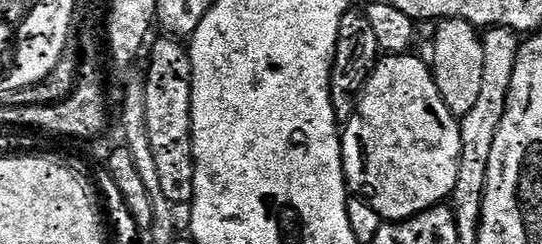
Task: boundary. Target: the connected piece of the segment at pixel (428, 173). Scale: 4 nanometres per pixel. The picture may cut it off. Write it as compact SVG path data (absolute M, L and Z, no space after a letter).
M404 53L402 55L387 55L380 58L375 64L373 73L367 78L363 87L363 93L359 96L359 104L355 110L355 116L342 128L341 138L343 140L343 176L347 179L347 185L352 196L366 201L385 221L398 221L400 219L412 219L414 215L420 215L431 207L438 207L454 193L457 185L458 161L461 157L461 135L459 133L460 120L451 114L451 110L445 105L441 97L433 71L415 56L415 53Z

